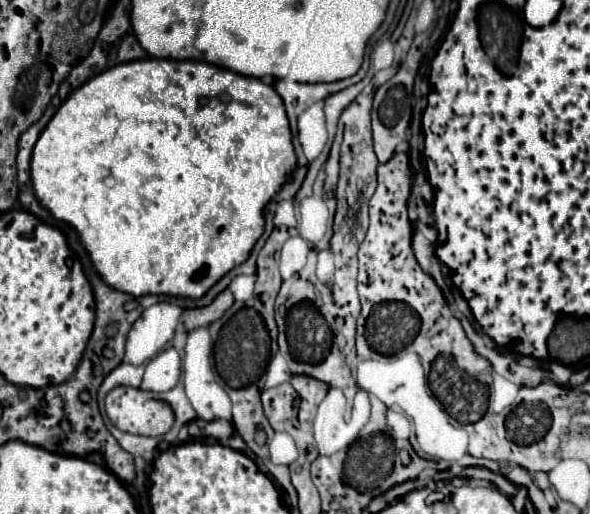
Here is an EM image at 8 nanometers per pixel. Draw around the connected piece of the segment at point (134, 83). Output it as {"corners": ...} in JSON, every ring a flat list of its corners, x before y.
{"corners":[[144,58,118,64,76,88,42,130,30,162,32,188,38,202,48,208,48,212,56,220,66,222,76,230,80,244,92,260,92,266,110,288,122,290,130,296,168,294,176,298,202,298,220,278,224,278,224,274,248,260,250,250,264,232,266,206,270,204,274,194,290,180,294,170,296,154,286,110,282,106,282,98,272,86,264,84,258,78,246,78,230,70,210,66,206,62,178,62,160,58]]}

